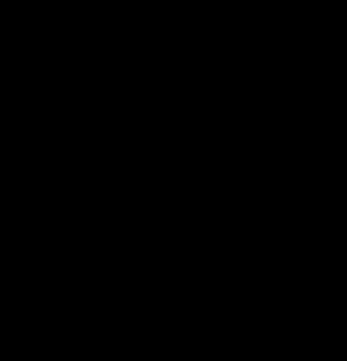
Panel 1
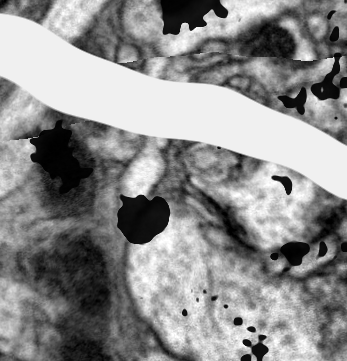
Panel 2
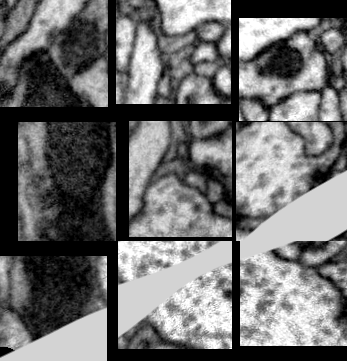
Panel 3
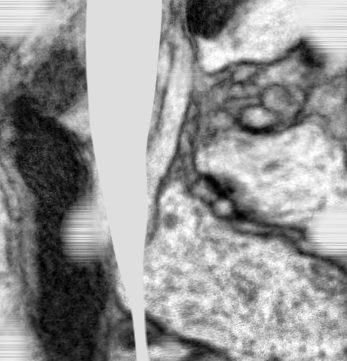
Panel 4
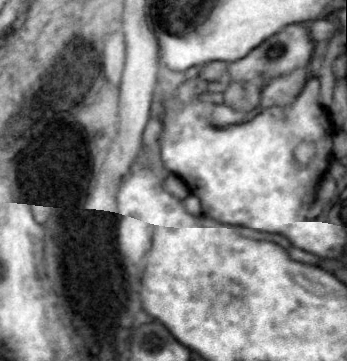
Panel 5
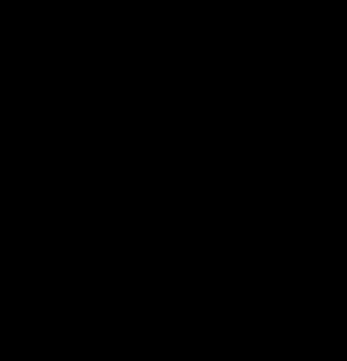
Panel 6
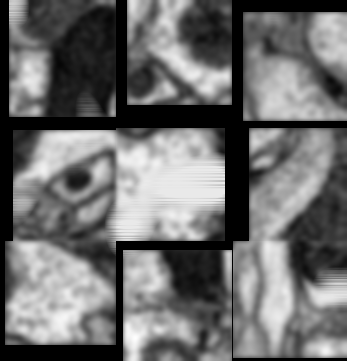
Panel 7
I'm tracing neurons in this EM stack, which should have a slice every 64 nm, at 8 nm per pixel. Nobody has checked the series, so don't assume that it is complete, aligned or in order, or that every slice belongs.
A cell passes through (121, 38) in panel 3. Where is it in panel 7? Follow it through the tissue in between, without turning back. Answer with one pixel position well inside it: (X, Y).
(249, 279)

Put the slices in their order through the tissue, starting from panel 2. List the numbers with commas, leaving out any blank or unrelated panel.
2, 3, 4, 5, 7

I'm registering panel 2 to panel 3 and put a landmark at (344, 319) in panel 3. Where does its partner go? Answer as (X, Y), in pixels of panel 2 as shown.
(336, 333)

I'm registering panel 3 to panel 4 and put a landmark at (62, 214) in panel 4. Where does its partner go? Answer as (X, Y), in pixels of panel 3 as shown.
(78, 202)

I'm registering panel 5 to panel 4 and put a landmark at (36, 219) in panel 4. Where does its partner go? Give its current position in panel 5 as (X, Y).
(59, 223)

